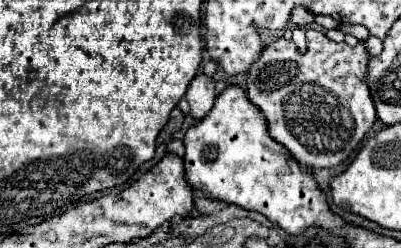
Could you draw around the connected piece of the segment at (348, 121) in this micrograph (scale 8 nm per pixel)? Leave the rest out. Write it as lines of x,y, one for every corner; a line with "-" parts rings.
307,29
305,51
283,37
265,47
261,59
249,69
247,95
263,111
271,137
285,145
301,165
339,167
377,121
365,81
371,59
363,41
351,47
345,41
331,41
317,29

